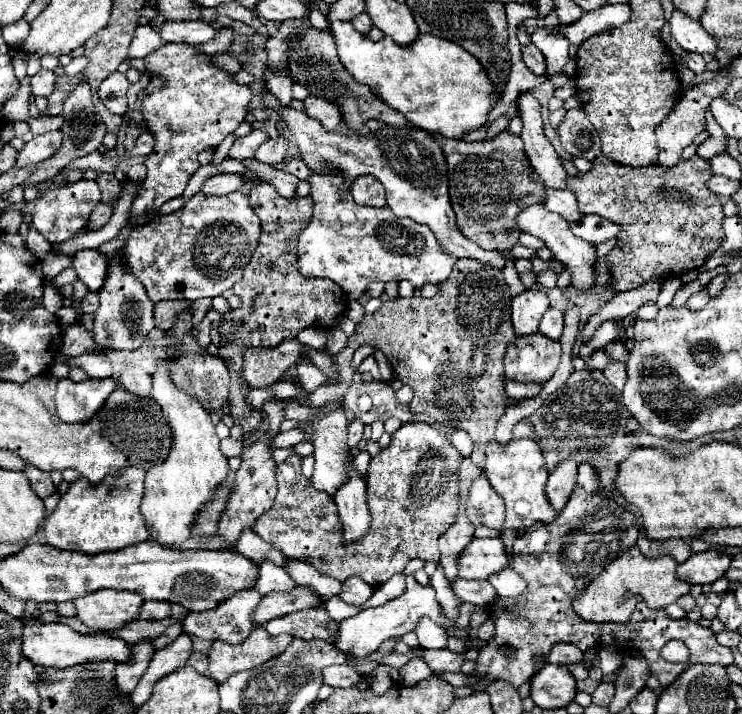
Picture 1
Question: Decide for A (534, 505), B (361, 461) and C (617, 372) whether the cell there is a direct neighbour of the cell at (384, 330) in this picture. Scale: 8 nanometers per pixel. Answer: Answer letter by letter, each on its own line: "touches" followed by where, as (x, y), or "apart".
A: touches (485, 453)
B: apart
C: apart

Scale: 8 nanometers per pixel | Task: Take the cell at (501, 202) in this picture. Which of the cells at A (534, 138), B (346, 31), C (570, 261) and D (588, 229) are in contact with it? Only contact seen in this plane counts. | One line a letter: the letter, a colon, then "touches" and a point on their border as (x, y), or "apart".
A: touches (525, 154)
B: touches (447, 138)
C: touches (522, 211)
D: apart

